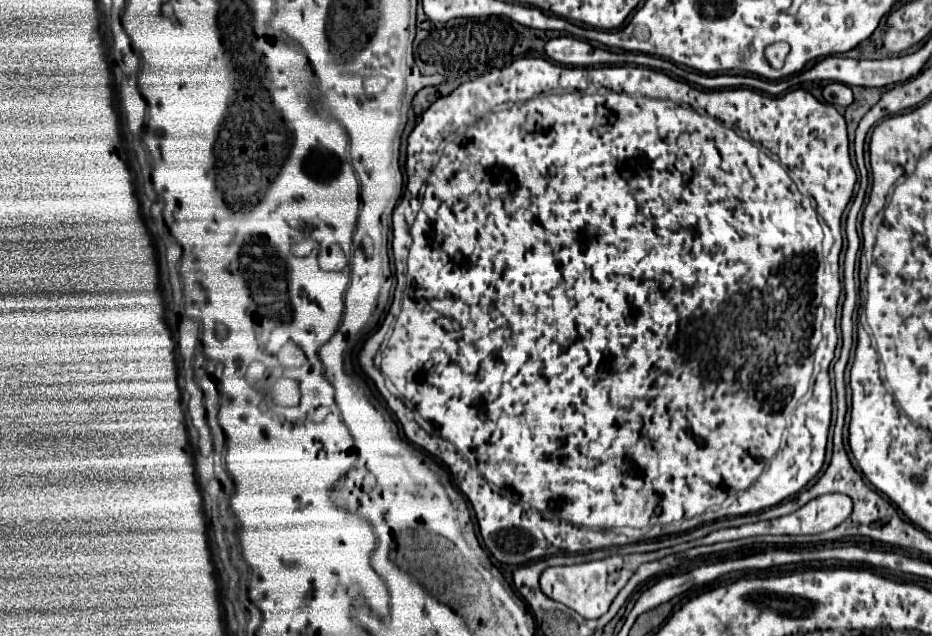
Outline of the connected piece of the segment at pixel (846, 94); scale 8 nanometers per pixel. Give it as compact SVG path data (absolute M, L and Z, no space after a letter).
M831 83L823 89L823 97L827 103L835 105L835 107L847 107L853 103L853 91L851 87L843 85L843 83Z

